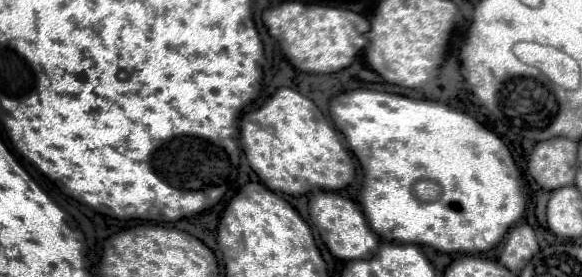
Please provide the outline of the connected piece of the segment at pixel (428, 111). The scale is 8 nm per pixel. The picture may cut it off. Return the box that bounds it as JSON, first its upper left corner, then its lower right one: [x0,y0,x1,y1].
[329,90,525,254]

